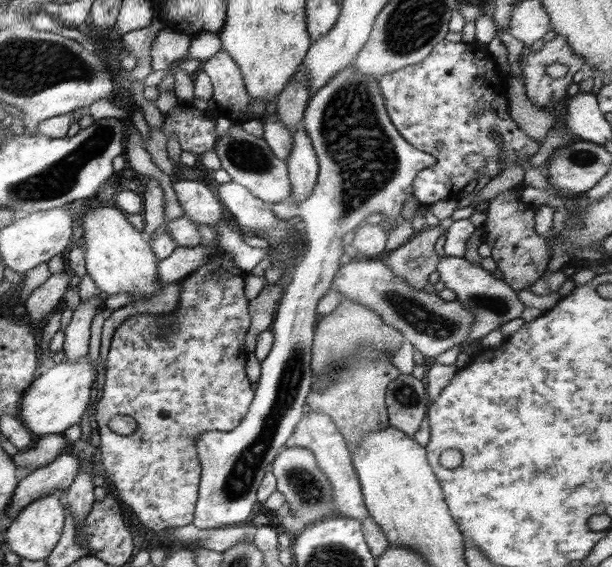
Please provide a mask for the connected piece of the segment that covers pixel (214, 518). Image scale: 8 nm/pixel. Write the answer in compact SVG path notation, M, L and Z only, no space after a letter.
M350 64L329 79L329 82L309 98L306 104L301 127L304 128L314 155L317 157L318 173L315 186L309 198L303 202L292 204L289 200L281 201L270 205L270 211L277 219L297 217L303 222L305 225L303 231L307 234L305 236L307 251L297 266L285 270L292 279L285 287L282 299L278 302L279 307L271 323L274 341L267 356L260 362L257 387L245 417L239 422L239 426L235 426L235 429L230 432L205 432L193 442L196 459L201 468L197 501L190 522L197 528L230 527L251 516L251 510L257 506L257 488L265 478L265 472L277 454L280 454L281 448L285 447L285 442L291 437L293 428L303 417L301 408L305 406L306 396L312 386L310 346L314 326L319 318L315 314L315 307L318 298L331 288L333 275L339 268L338 260L342 253L341 236L355 230L369 214L383 214L385 219L394 221L395 217L400 215L403 202L414 191L412 182L417 173L435 162L432 156L413 148L393 128L377 81L367 75L359 74L358 70Z

